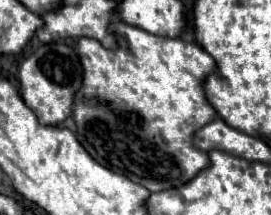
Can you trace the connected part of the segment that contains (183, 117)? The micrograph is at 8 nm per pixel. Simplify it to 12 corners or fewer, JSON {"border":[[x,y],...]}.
{"border":[[114,19],[76,39],[76,139],[162,191],[208,167],[196,43]]}

